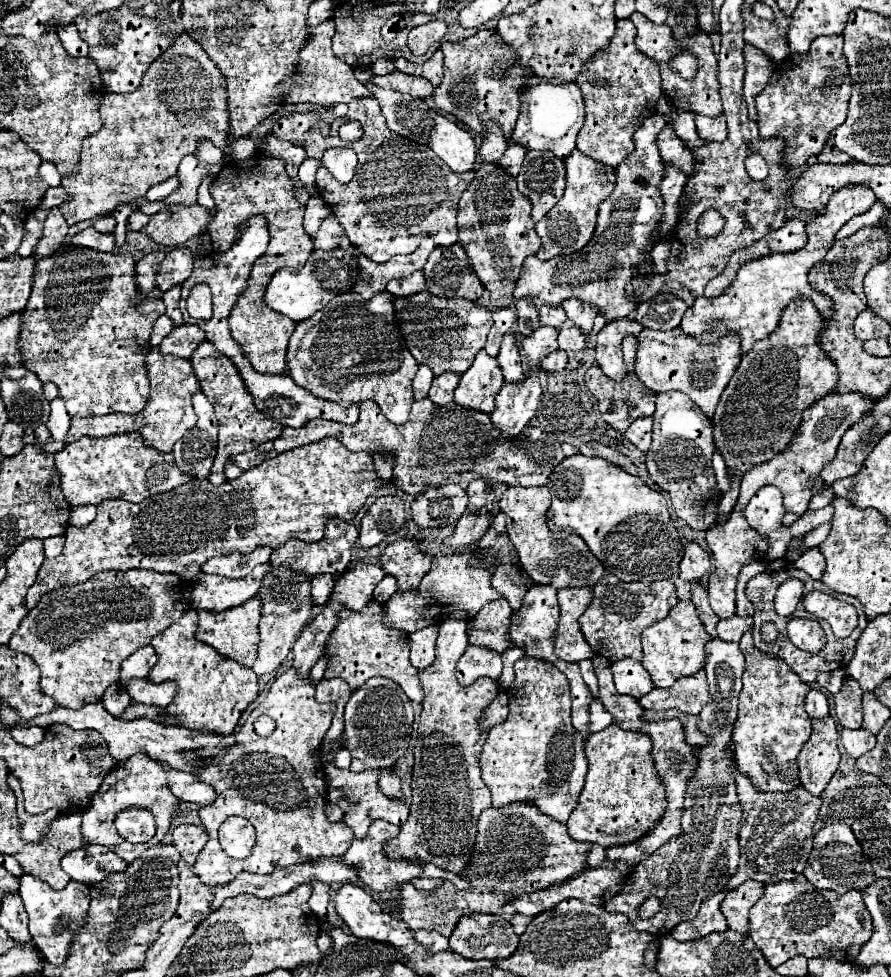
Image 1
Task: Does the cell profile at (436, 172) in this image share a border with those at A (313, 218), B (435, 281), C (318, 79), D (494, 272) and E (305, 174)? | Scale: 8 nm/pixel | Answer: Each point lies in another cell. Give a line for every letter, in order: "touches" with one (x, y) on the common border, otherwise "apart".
A: touches (327, 204)
B: touches (447, 246)
C: touches (360, 97)
D: touches (457, 207)
E: touches (314, 181)

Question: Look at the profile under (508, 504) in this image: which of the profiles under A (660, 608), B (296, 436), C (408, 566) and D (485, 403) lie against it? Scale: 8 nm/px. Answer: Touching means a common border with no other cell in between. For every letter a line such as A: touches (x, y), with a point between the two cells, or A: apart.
A: touches (599, 579)
B: touches (527, 486)
C: apart
D: apart

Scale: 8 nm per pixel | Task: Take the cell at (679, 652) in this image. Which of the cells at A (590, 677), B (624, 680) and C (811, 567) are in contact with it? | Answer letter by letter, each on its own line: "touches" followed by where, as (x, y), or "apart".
A: apart
B: touches (648, 673)
C: apart

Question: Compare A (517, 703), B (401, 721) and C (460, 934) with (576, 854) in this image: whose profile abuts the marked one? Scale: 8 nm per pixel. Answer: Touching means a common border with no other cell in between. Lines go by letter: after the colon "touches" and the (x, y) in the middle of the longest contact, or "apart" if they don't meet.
A: touches (534, 805)
B: apart
C: touches (469, 915)

